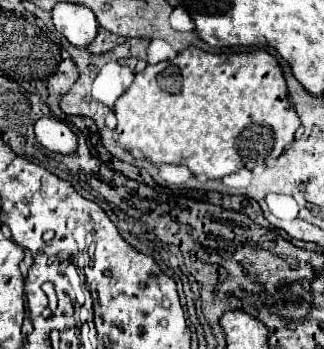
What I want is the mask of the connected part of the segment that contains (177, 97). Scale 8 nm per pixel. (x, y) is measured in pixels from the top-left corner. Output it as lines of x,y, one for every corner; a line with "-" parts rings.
189,47
173,61
147,65
141,73
137,73
125,95
117,99
113,111
117,115
115,131
121,147
143,153
155,165
185,165
193,175
205,175
207,179
223,179
225,175
237,173
241,167
253,169
269,157
277,159
293,141
293,135
301,125
287,99
283,71
277,59
263,49
215,55

